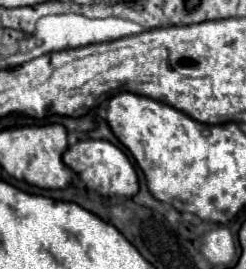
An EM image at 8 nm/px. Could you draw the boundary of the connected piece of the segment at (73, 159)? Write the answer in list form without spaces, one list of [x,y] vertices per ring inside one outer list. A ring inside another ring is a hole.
[[[100,139],[79,140],[64,153],[64,163],[86,183],[88,189],[104,195],[104,197],[134,197],[138,193],[138,175],[132,167],[130,159],[122,149],[112,145],[110,141]],[[112,185],[112,193],[110,193]]]

